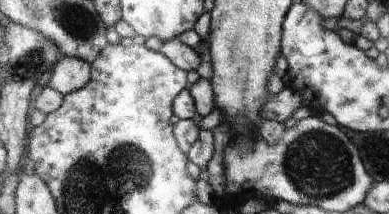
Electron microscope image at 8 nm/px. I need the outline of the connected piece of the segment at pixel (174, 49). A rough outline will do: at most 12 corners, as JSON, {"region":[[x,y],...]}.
{"region":[[146,38],[144,44],[163,53],[185,72],[195,70],[200,54],[178,38]]}

